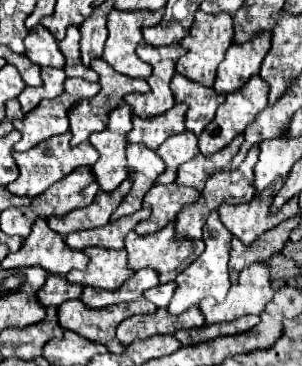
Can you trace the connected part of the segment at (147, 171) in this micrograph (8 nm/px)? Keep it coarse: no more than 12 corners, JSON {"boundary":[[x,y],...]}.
{"boundary":[[128,145],[130,193],[110,221],[132,215],[166,167],[154,151]]}

